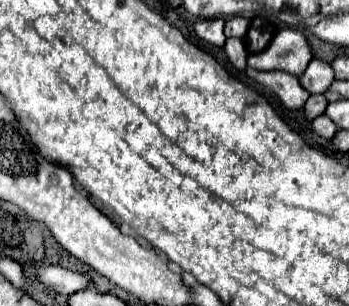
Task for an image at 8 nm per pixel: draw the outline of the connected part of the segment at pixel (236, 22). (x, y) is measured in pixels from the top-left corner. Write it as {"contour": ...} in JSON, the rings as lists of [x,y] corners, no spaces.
{"contour":[[[231,17],[225,23],[225,37],[245,37],[247,29],[249,29],[247,17]]]}

